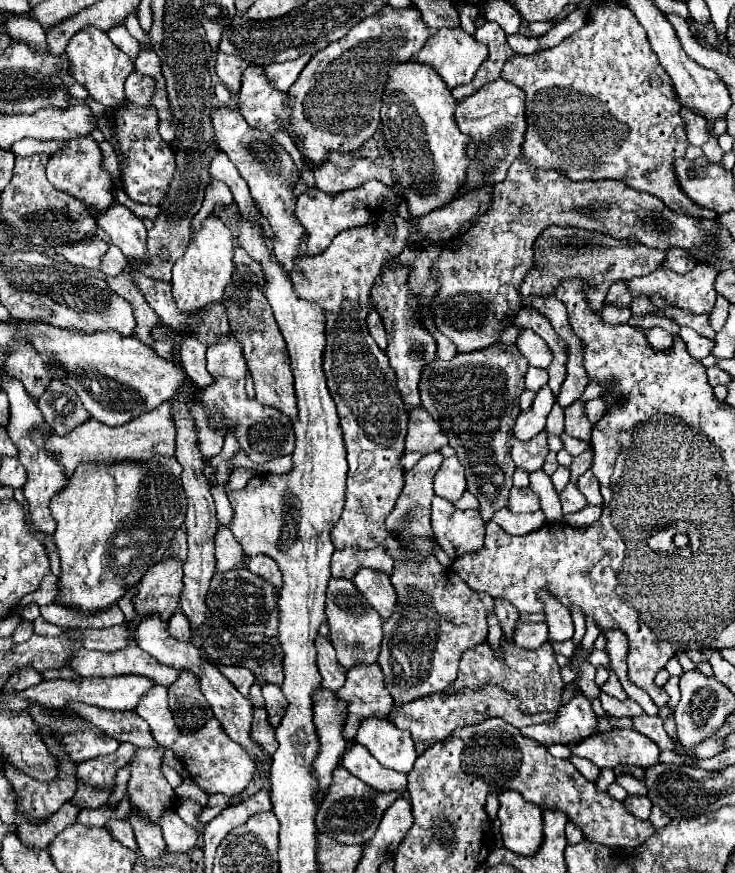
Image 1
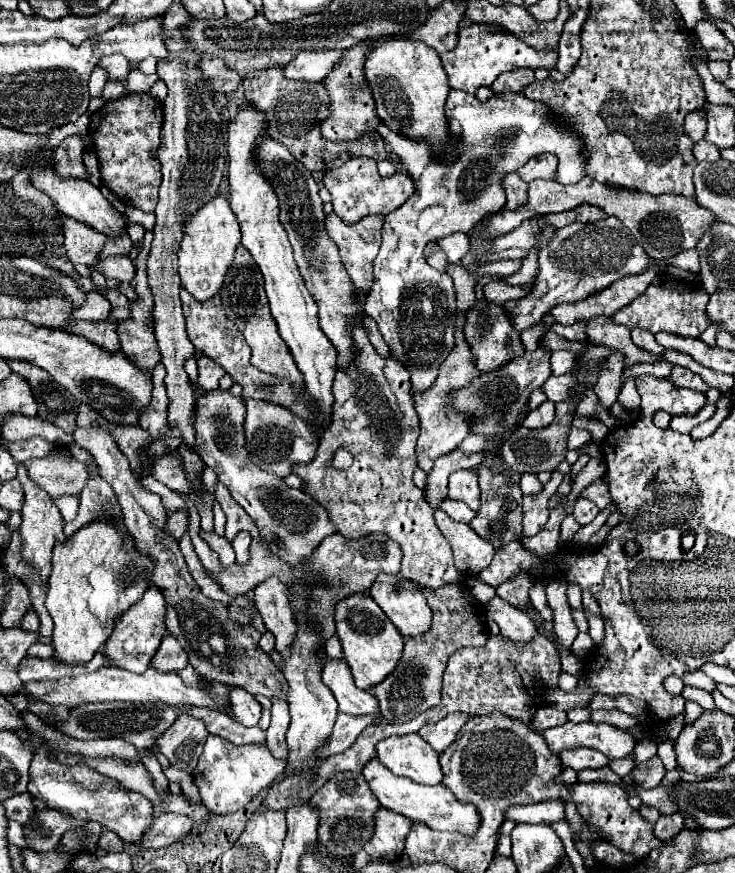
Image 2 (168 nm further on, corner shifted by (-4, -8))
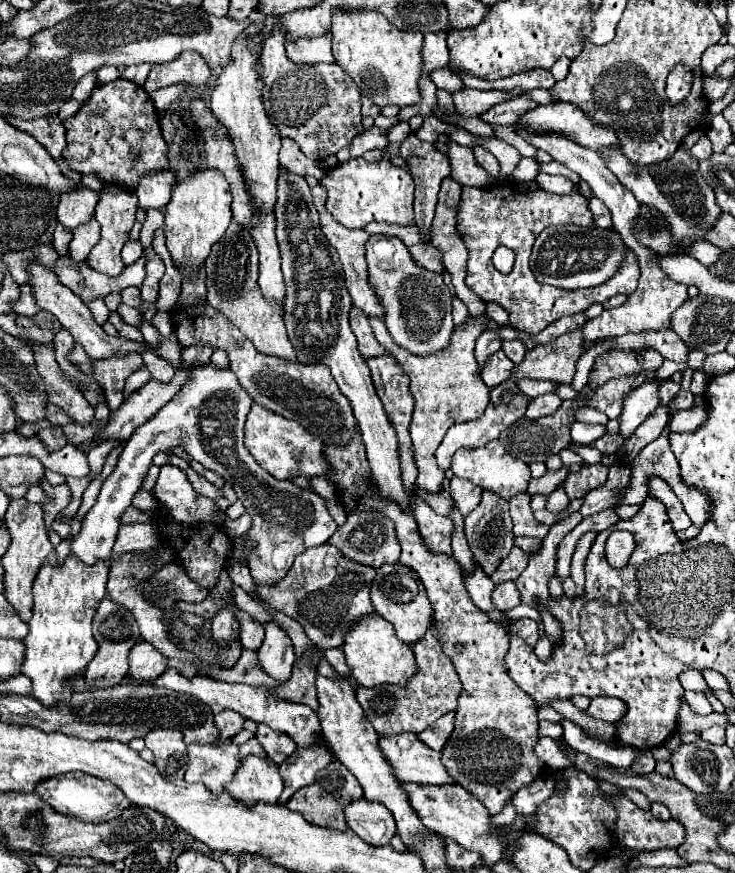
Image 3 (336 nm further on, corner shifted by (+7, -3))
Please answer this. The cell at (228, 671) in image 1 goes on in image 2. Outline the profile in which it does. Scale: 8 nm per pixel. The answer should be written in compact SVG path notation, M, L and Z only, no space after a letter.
M232 688L230 702L232 702L232 714L234 714L236 722L240 722L244 726L256 726L258 724L262 708L258 706L258 702L254 700L252 694L248 694L242 688Z

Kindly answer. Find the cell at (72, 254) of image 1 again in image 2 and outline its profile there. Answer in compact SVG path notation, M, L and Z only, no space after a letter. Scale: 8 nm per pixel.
M64 218L64 246L72 264L94 264L100 256L100 250L106 242L106 236L94 232L90 224L82 224L80 220Z

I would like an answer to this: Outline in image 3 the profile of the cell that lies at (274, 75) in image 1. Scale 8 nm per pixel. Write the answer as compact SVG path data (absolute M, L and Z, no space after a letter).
M321 35L315 39L299 39L285 45L287 57L293 63L335 63L335 57L331 53L331 35Z

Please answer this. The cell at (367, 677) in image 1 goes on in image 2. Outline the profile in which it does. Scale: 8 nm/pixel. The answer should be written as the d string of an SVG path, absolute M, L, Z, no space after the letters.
M338 714L336 724L332 728L330 740L318 748L318 758L328 758L334 754L340 754L344 750L348 750L356 738L360 736L360 732L364 728L368 728L374 720L370 716L348 716L348 714Z

